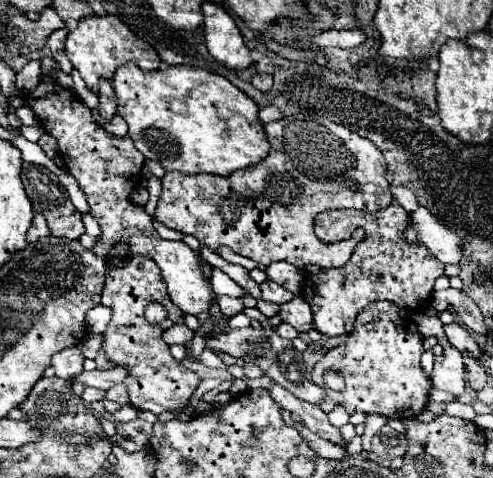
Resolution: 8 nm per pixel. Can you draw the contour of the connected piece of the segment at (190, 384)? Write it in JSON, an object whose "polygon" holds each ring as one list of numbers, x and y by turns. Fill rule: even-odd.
{"polygon":[[134,256,122,268,108,268,100,304,112,308,112,320,104,332,102,348,114,366,124,366,128,370,124,386,128,388,130,406,136,410,150,410,154,414,184,408,200,384,200,378,170,354,170,346,162,338,164,330,174,326,182,314,178,306,168,298,156,262,146,256],[150,302,160,302,168,308,168,320,164,320,164,324,152,326,144,320,144,308]]}

